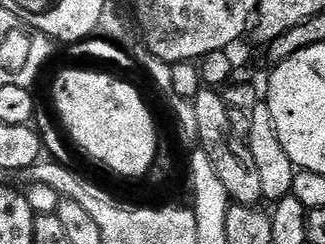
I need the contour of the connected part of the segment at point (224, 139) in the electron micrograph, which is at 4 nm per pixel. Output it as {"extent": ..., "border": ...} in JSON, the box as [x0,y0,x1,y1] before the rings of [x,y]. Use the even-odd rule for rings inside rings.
{"extent":[193,90,264,205],"border":[[[201,90],[196,95],[193,103],[195,117],[198,118],[197,137],[200,142],[203,155],[210,158],[218,178],[228,191],[229,201],[238,204],[259,205],[264,200],[262,194],[262,182],[258,175],[258,166],[254,162],[254,154],[250,154],[247,143],[236,133],[232,125],[234,119],[228,103],[224,101],[223,95],[216,90]]]}

